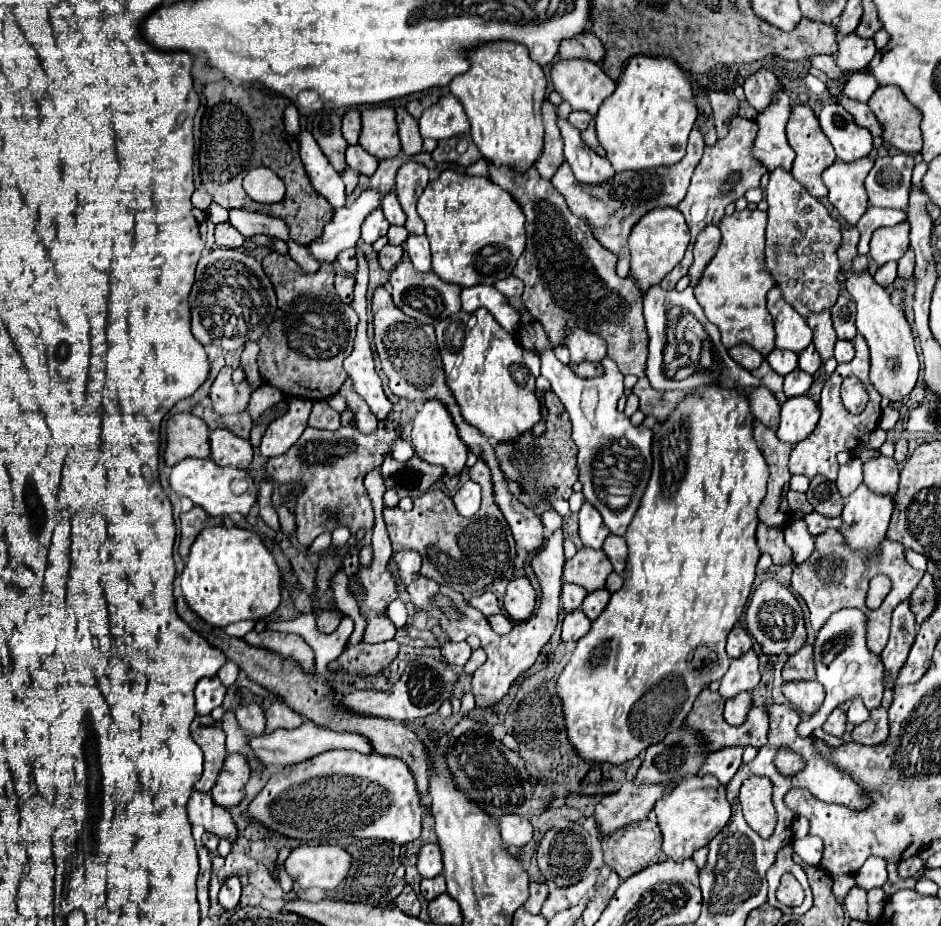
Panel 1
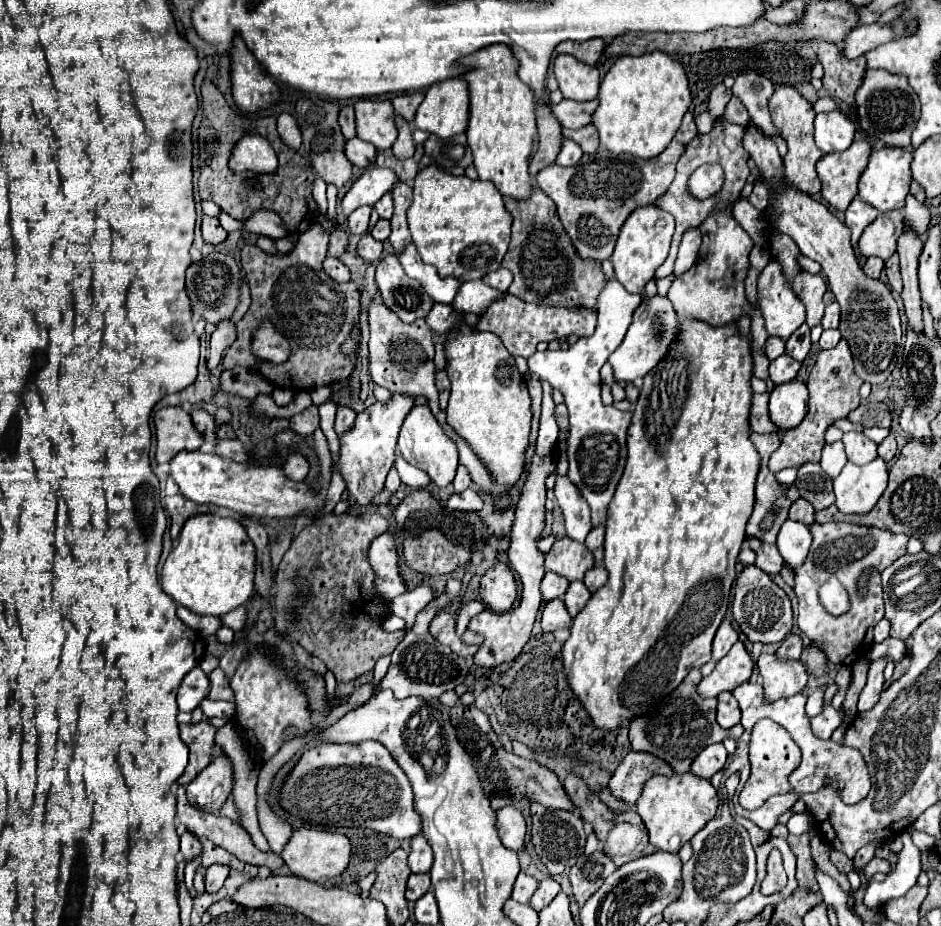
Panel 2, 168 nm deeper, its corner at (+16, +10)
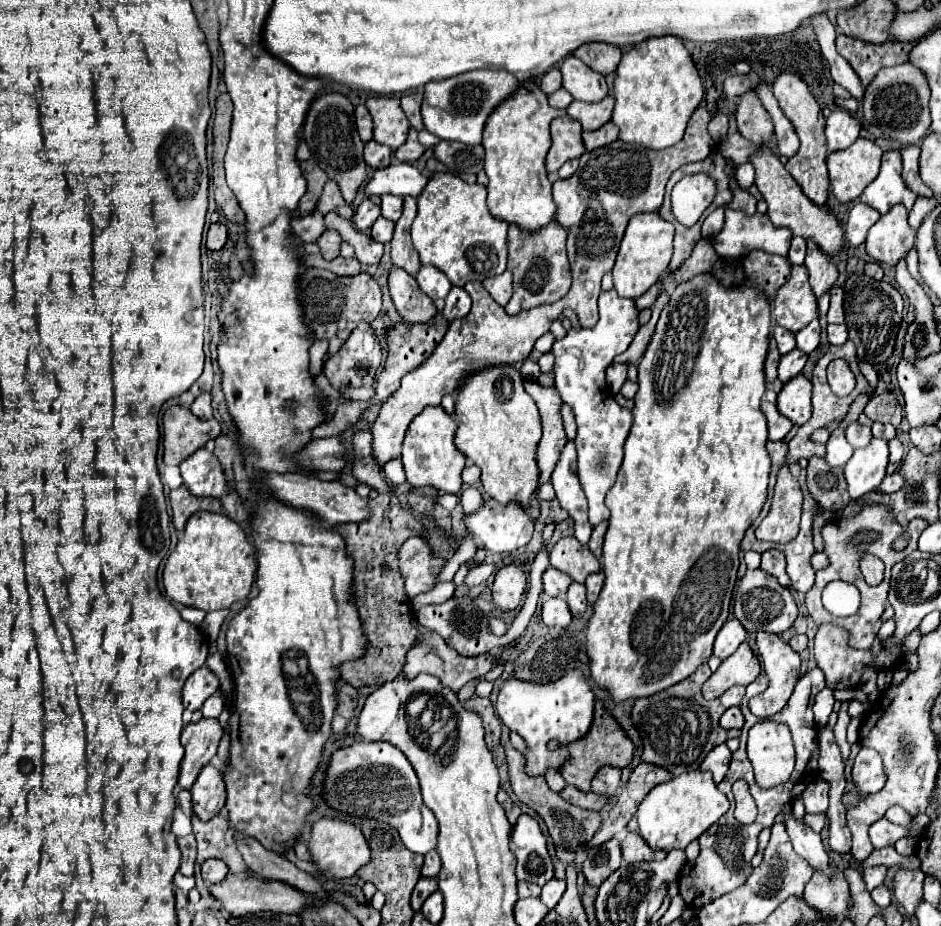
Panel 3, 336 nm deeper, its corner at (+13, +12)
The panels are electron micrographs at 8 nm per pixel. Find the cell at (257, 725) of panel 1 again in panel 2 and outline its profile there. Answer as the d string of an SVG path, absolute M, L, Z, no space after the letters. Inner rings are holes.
M204 699L200 703L200 709L204 711L204 717L234 717L234 703L228 701L212 701L212 699Z

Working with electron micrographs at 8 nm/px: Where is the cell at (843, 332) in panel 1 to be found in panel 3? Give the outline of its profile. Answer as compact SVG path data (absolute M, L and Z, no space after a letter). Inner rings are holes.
M831 287L831 305L827 313L827 323L843 323L843 289Z

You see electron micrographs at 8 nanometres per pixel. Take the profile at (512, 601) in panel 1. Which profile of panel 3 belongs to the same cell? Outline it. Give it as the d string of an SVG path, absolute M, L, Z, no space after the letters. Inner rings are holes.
M507 565L499 569L495 573L495 581L491 587L493 603L503 611L515 609L523 599L525 583L527 583L527 577L517 565Z

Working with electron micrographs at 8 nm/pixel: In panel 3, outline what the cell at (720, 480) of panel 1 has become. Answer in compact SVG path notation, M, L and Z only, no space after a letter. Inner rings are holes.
M711 273L697 275L679 287L671 289L669 305L661 311L655 333L647 345L647 351L639 363L639 391L635 395L633 407L633 427L625 441L625 457L619 469L617 481L607 493L605 505L611 511L609 527L605 533L603 545L603 573L605 585L599 599L593 605L593 615L587 621L585 629L585 651L589 657L589 673L591 679L603 687L615 703L623 703L627 699L651 697L663 689L673 687L675 683L687 679L695 669L709 661L713 653L713 641L717 631L723 627L729 615L731 593L737 579L739 567L739 543L745 531L751 527L753 519L757 519L765 499L767 499L767 479L771 471L769 453L765 449L767 443L767 421L759 409L761 397L765 393L765 375L763 361L769 345L769 325L771 325L771 307L769 301L749 285L741 289L725 289L721 287Z

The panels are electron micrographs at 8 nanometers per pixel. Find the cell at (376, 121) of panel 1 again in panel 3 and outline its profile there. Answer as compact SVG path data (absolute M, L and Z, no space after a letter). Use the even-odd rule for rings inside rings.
M371 97L365 107L373 117L373 139L397 149L407 139L409 121L401 111L397 97Z

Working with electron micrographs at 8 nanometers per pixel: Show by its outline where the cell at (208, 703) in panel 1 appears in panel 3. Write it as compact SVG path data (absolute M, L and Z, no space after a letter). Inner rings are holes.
M207 667L197 669L193 675L189 675L189 679L185 681L185 687L183 687L185 709L189 709L189 711L201 709L205 699L211 697L217 689L219 689L219 679L213 675L213 671Z

